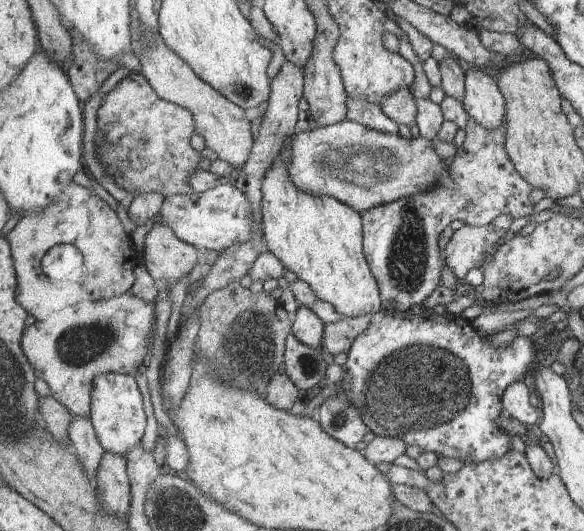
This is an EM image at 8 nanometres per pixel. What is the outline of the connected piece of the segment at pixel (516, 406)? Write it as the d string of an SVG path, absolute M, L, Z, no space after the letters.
M522 380L510 383L502 395L502 408L522 425L534 424L538 420L538 414L528 402L528 396L528 388Z

